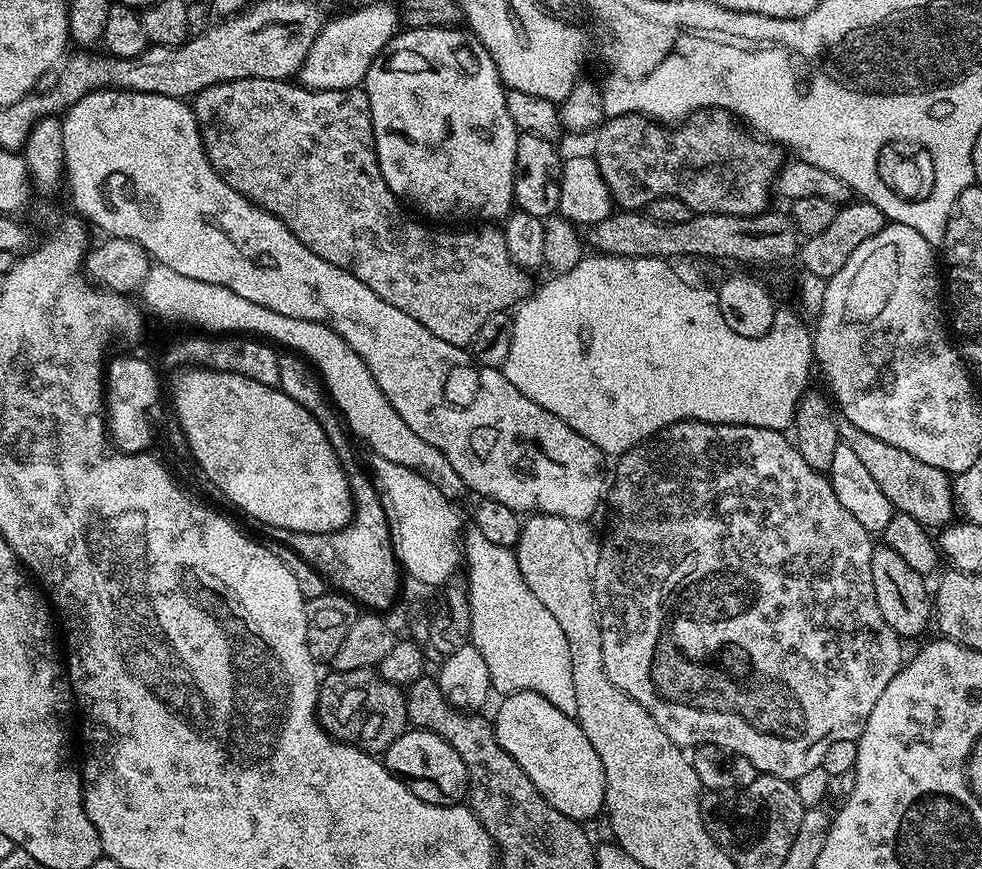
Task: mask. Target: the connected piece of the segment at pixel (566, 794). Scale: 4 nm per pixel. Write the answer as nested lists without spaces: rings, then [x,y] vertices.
[[[509,692],[501,700],[504,701],[494,715],[496,737],[502,750],[506,750],[506,754],[526,770],[526,778],[538,786],[538,794],[571,820],[588,822],[591,816],[599,812],[601,815],[606,790],[602,758],[575,719],[537,692]]]

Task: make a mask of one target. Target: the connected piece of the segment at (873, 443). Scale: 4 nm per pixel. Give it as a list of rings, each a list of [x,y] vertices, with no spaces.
[[[848,420],[839,421],[838,434],[840,442],[850,446],[850,450],[854,450],[854,454],[866,465],[866,471],[874,477],[874,482],[878,482],[882,494],[886,494],[896,512],[910,514],[910,518],[932,530],[939,530],[949,523],[948,515],[954,512],[949,473],[938,466],[918,462],[914,454],[906,454],[906,450],[898,450],[898,446],[890,446],[890,442],[882,442],[882,438],[874,438],[874,434],[858,430],[858,426]]]

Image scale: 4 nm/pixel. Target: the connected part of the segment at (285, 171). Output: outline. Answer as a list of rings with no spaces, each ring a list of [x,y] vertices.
[[[238,78],[234,82],[222,82],[210,86],[206,90],[197,92],[191,101],[190,107],[196,116],[196,121],[202,134],[202,142],[210,162],[216,173],[229,184],[238,194],[242,194],[252,204],[257,204],[264,211],[274,214],[293,234],[318,258],[326,258],[334,266],[354,274],[358,282],[366,282],[378,298],[390,302],[402,314],[410,314],[414,322],[422,322],[430,334],[442,338],[442,342],[459,344],[461,346],[471,345],[474,334],[478,334],[478,326],[490,318],[495,312],[508,312],[515,309],[517,305],[528,299],[530,287],[528,288],[529,273],[519,268],[510,258],[510,250],[506,250],[506,238],[503,231],[496,226],[480,226],[477,232],[439,232],[436,228],[427,228],[416,220],[400,213],[401,201],[386,186],[386,178],[382,178],[382,170],[378,166],[378,154],[374,142],[374,130],[372,129],[372,118],[368,111],[368,95],[363,87],[343,88],[342,90],[314,90],[305,88],[296,82],[288,80],[271,80],[270,78]]]

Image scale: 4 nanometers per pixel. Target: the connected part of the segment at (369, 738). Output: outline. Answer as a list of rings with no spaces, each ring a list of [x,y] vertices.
[[[359,668],[358,670],[350,670],[349,672],[329,671],[329,676],[326,675],[320,681],[320,693],[316,699],[316,714],[322,727],[326,729],[328,735],[346,744],[355,744],[358,748],[363,748],[364,751],[373,754],[382,754],[388,747],[399,738],[399,736],[409,727],[408,722],[408,698],[405,689],[399,684],[391,684],[380,677],[379,671],[372,668]]]

